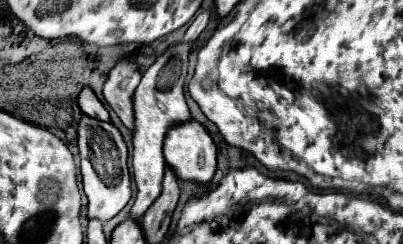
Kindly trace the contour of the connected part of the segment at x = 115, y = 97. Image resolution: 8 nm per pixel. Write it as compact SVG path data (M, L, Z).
M124 58L112 68L104 84L104 100L110 104L110 108L118 114L118 118L130 132L134 132L132 94L138 82L140 82L140 72L136 70L136 64Z

